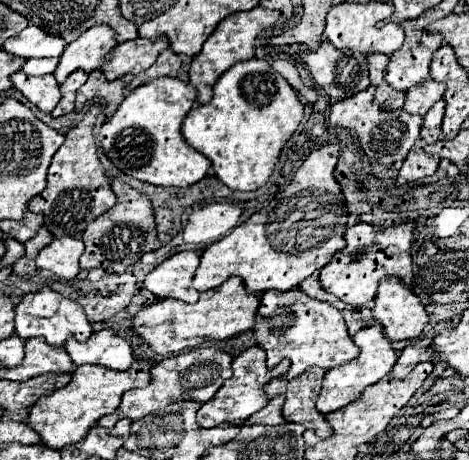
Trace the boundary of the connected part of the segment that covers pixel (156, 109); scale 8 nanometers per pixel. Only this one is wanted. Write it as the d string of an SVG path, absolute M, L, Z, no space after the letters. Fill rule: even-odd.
M157 78L135 88L117 108L117 112L101 126L99 142L103 154L127 176L153 186L191 186L199 182L211 162L189 148L181 136L181 122L191 110L197 90L179 78Z

